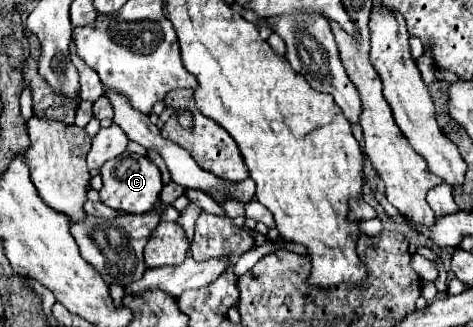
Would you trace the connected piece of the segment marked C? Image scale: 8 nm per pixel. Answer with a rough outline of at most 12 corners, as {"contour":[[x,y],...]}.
{"contour":[[124,151],[100,169],[100,201],[146,213],[162,191],[160,169]]}

